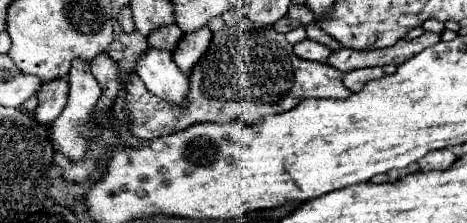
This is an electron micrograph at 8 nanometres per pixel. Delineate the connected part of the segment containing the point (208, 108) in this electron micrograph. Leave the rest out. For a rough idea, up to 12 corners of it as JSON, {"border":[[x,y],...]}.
{"border":[[224,25],[188,105],[124,79],[126,123],[154,139],[200,121],[346,99],[342,71],[296,57],[274,25]]}

